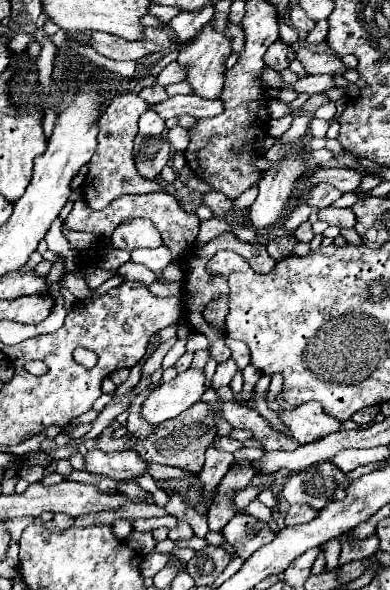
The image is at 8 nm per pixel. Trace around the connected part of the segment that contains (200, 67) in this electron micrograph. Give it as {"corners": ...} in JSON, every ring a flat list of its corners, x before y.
{"corners":[[213,21,203,25,201,31,179,51,177,61,183,63,183,67,191,67,187,73,187,81,193,87,193,93,203,99,217,99,219,91,223,89,223,73,225,73,225,59,233,53,231,39,227,37,227,31,217,31,213,27]]}

